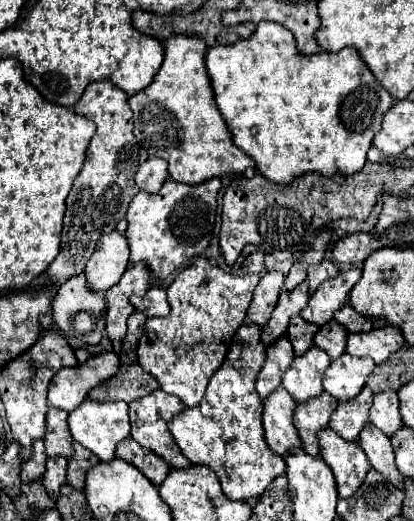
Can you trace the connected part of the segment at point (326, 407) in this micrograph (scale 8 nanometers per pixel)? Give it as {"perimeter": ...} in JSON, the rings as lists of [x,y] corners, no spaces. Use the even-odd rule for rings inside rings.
{"perimeter":[[[322,391],[318,397],[298,403],[294,409],[294,427],[298,429],[302,447],[306,453],[318,457],[318,443],[316,443],[316,433],[328,425],[328,419],[332,411],[336,409],[338,401]]]}

